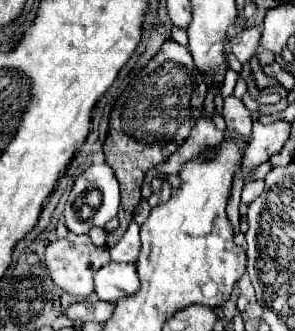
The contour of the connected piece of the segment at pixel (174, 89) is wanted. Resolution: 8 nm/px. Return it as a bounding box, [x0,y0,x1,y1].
[104,39,208,247]

